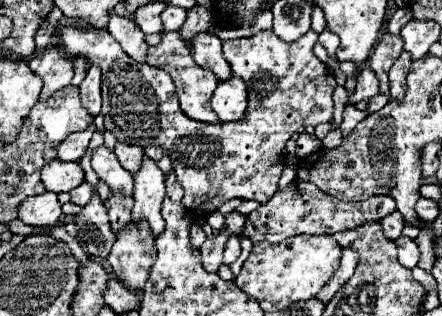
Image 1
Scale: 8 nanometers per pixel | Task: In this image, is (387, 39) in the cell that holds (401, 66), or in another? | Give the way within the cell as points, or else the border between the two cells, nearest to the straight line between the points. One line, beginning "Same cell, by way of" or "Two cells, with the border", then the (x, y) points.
Two cells, with the border (391, 99), (389, 91), (389, 71), (391, 70), (391, 67), (394, 65), (394, 62), (398, 60), (400, 54), (403, 51)

